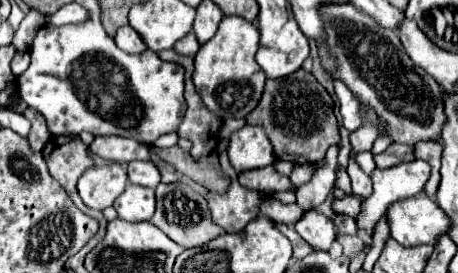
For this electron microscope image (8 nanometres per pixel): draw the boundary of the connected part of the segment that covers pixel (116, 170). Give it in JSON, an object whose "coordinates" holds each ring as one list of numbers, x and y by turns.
{"coordinates":[[104,164,88,168,78,180,78,194,86,206,104,210,124,192,128,184,126,168,120,164]]}

